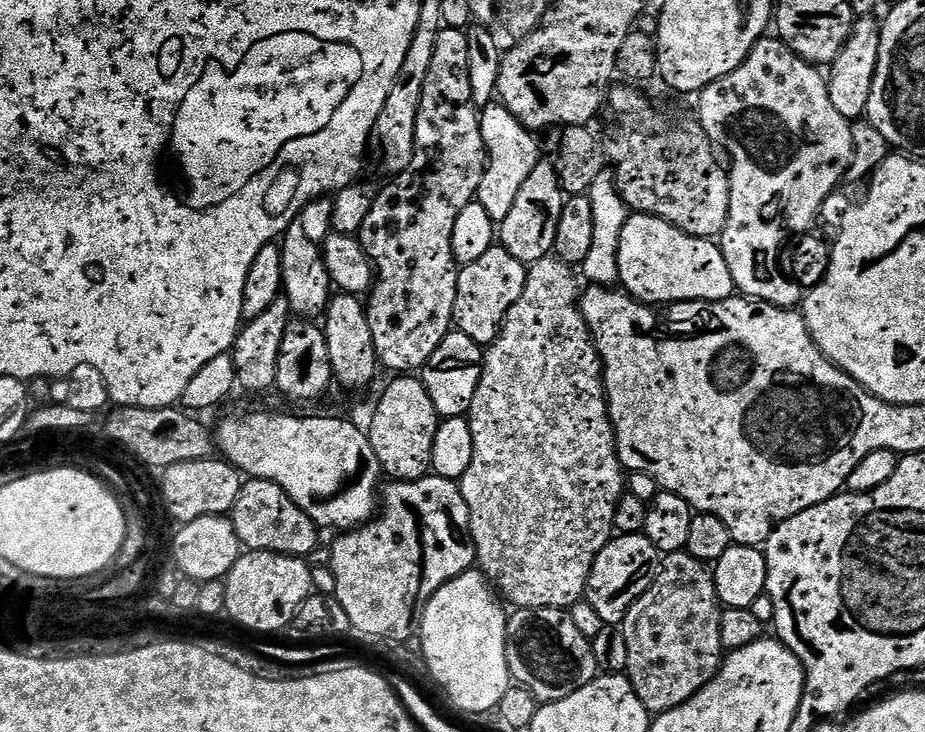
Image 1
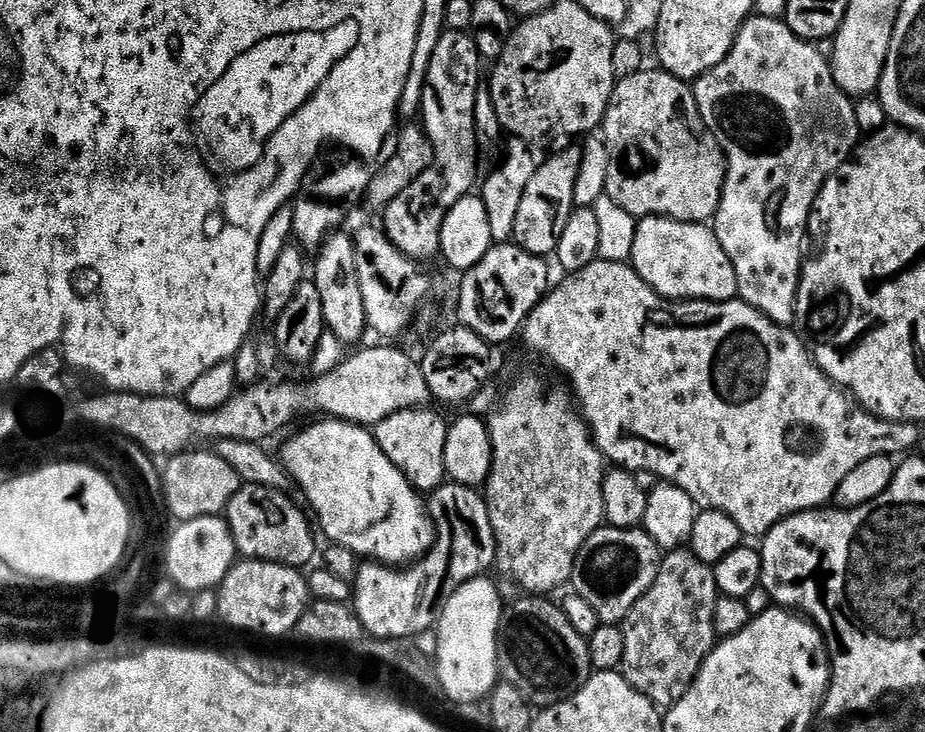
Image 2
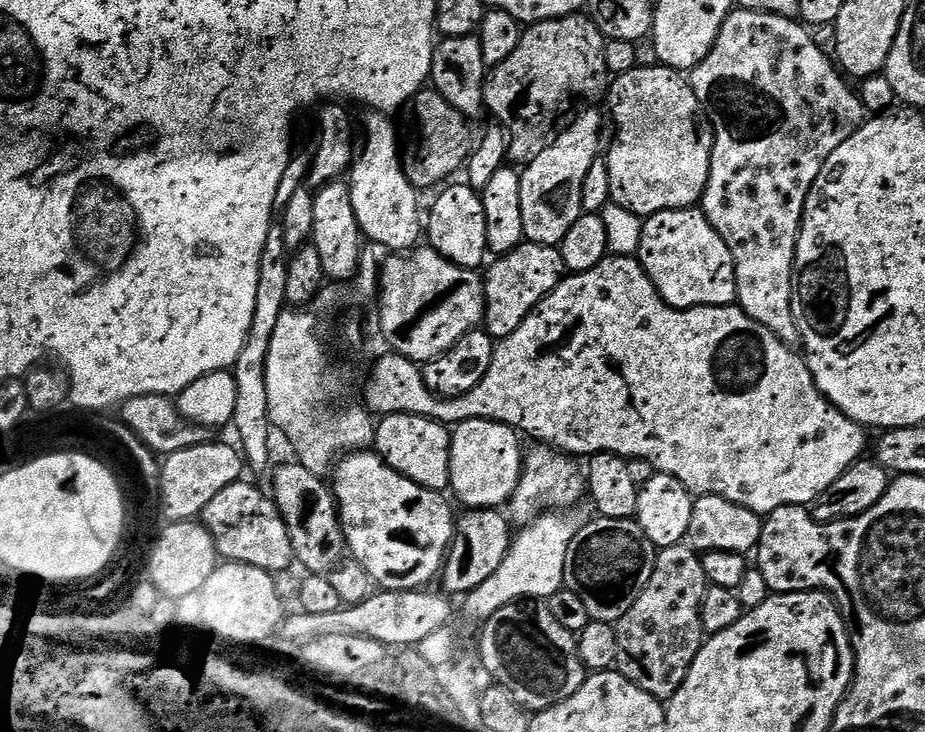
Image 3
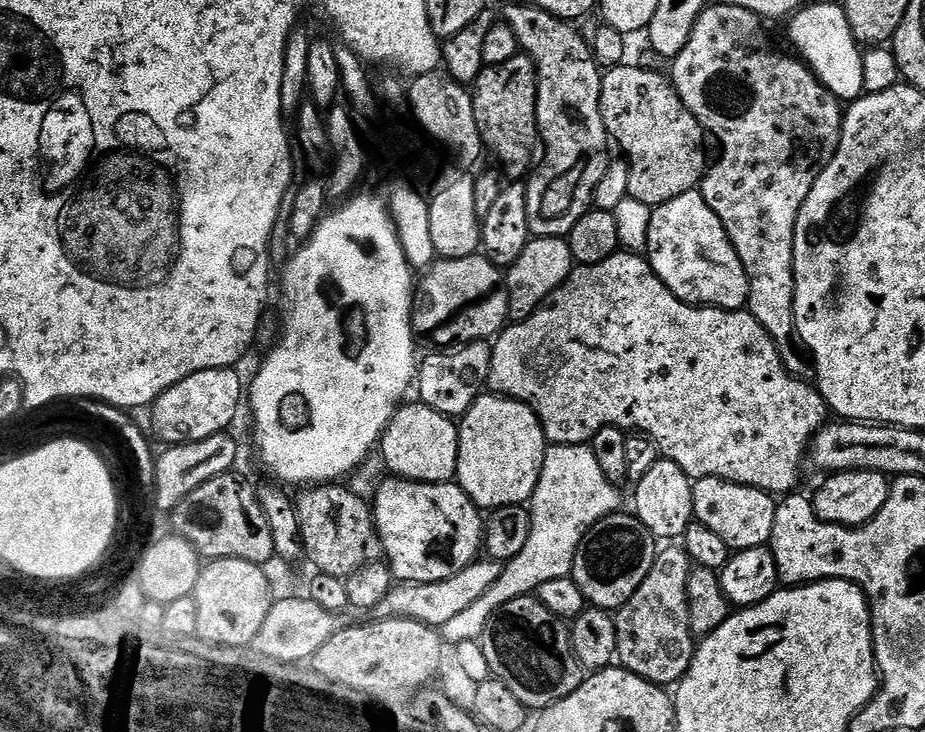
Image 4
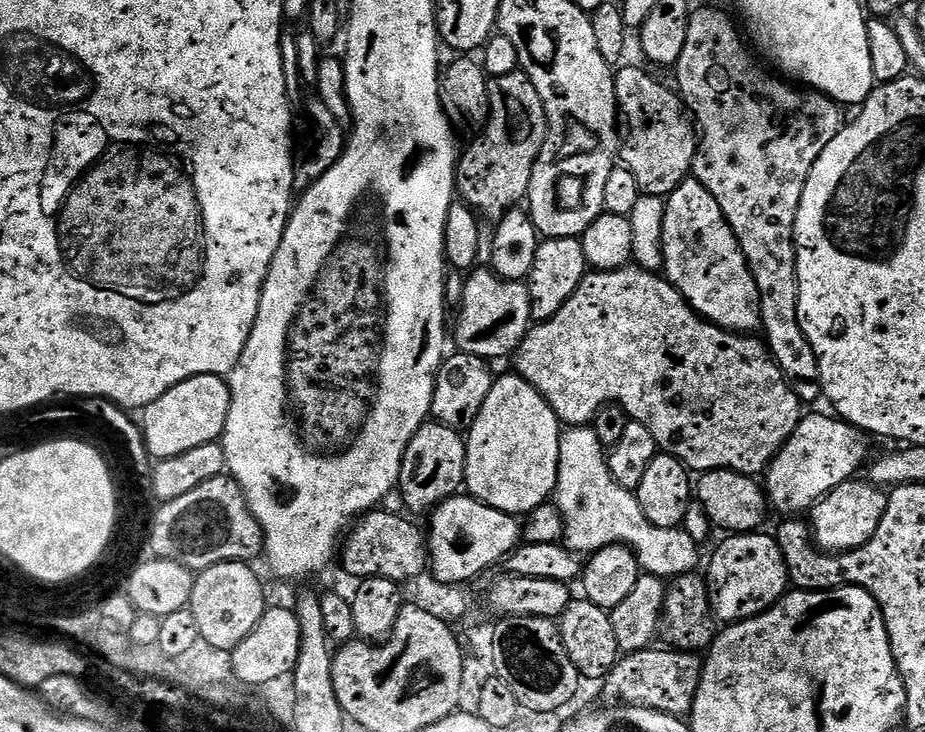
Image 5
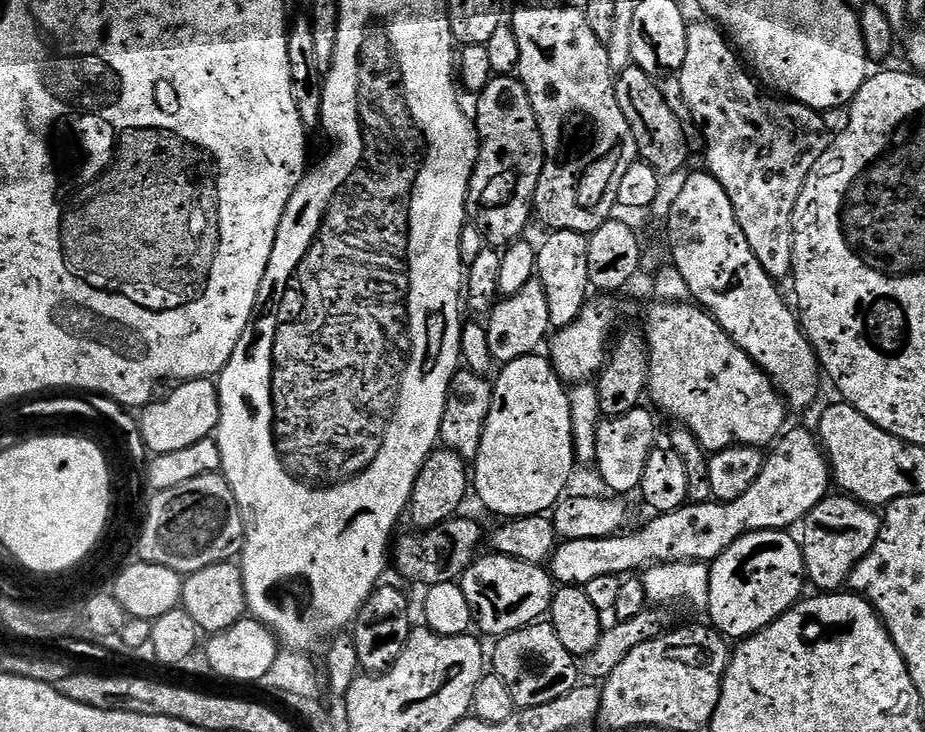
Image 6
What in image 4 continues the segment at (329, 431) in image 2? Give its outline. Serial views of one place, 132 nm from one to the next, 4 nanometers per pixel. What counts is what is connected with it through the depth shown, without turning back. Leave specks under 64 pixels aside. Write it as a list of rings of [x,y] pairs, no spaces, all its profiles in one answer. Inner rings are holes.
[[[388,478],[376,492],[374,515],[386,564],[393,577],[406,584],[454,578],[454,574],[476,563],[486,544],[485,517],[456,482],[419,484]]]

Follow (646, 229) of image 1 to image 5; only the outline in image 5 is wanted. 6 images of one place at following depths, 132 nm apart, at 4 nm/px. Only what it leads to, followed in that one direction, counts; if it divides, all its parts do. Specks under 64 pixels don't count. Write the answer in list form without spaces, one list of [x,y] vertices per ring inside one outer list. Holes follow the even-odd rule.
[[[683,180],[666,197],[662,246],[663,275],[683,294],[693,312],[737,334],[752,334],[761,327],[758,286],[738,246],[738,238],[734,238],[734,230],[730,230],[722,214],[722,206],[714,202],[714,194],[700,180]]]

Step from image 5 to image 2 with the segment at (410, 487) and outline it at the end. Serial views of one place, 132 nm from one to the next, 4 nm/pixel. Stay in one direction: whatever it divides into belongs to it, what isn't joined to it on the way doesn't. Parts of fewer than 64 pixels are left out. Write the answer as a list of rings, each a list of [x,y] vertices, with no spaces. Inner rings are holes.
[[[427,407],[410,408],[398,414],[390,414],[382,418],[382,422],[374,425],[374,435],[382,454],[398,466],[413,488],[421,494],[431,494],[445,483],[446,473],[446,434],[449,421],[443,420],[436,412],[428,412]]]

